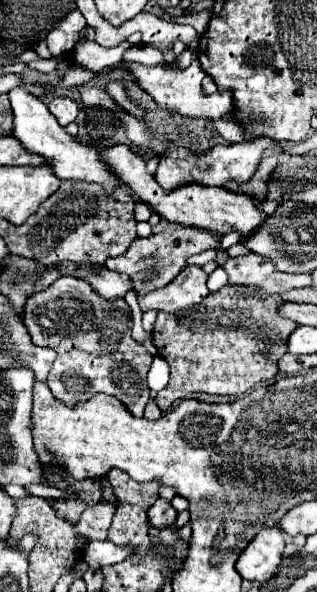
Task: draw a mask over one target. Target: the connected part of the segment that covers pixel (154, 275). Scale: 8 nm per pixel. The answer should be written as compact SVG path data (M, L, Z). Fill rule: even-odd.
M178 227L178 229L168 229L164 233L156 233L150 237L136 237L128 251L120 257L108 257L104 267L116 273L126 273L132 281L132 287L138 295L146 295L154 289L166 287L186 265L186 261L202 253L206 249L218 247L220 245L220 235L208 231L208 229L198 229L198 227Z

